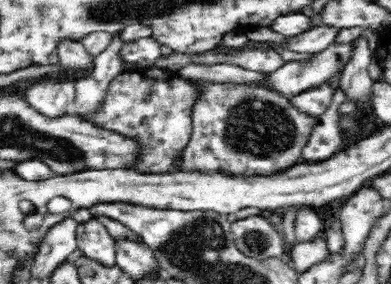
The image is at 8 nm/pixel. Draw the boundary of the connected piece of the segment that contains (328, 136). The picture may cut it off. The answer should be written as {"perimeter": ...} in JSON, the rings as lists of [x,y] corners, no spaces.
{"perimeter":[[[337,88],[333,103],[317,117],[319,122],[311,132],[306,146],[302,148],[302,162],[319,163],[346,147],[338,114],[338,104],[344,101],[342,88]]]}

